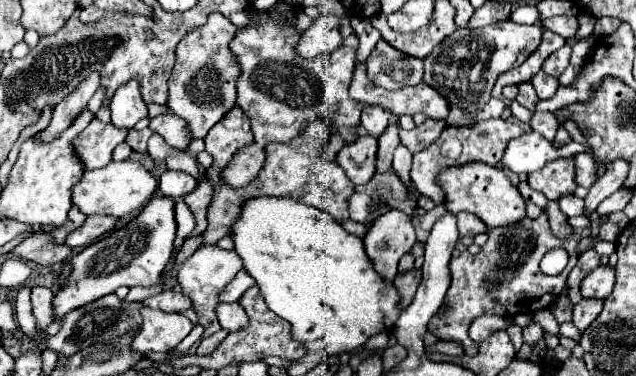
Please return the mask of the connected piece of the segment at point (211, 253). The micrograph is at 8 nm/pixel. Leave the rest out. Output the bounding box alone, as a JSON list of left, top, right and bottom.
[178,247,242,339]

